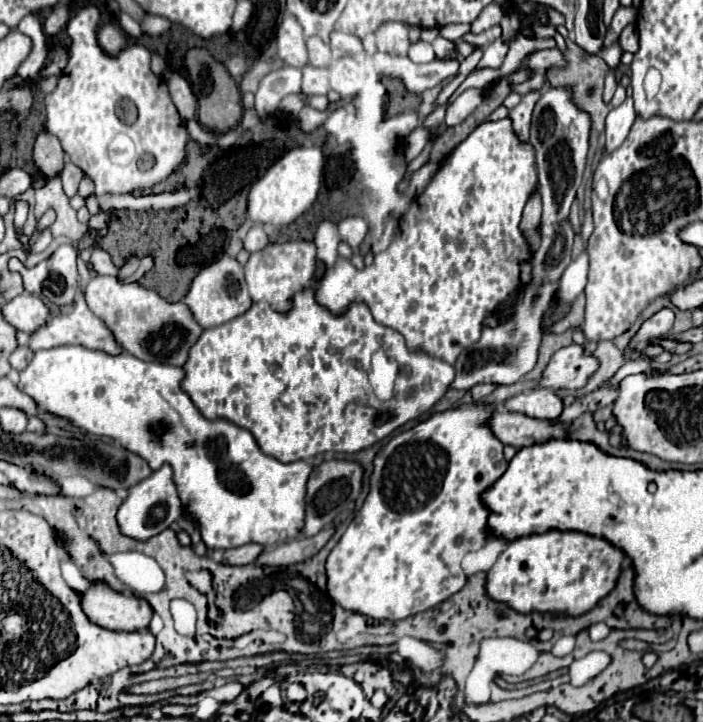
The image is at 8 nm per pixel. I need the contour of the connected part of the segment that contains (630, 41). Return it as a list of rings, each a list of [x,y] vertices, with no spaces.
[[[629,24],[621,32],[618,43],[623,51],[635,54],[639,49],[639,35],[635,24]]]

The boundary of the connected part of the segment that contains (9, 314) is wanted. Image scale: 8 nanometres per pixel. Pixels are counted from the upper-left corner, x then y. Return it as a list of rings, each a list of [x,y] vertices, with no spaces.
[[[27,291],[17,295],[15,299],[5,301],[1,311],[7,323],[11,323],[17,331],[25,333],[33,333],[49,317],[49,309],[43,305],[43,301]]]

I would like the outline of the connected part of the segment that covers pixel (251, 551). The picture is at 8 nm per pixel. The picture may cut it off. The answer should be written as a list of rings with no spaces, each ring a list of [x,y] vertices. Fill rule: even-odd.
[[[241,545],[239,549],[227,549],[223,553],[223,563],[225,565],[255,563],[255,559],[261,555],[261,551],[263,551],[261,545]]]

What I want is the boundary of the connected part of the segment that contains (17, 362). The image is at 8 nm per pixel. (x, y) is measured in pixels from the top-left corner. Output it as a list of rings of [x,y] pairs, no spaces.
[[[17,347],[17,349],[11,353],[9,363],[11,363],[13,369],[21,369],[21,371],[23,371],[23,369],[29,365],[31,359],[33,359],[33,351],[31,351],[31,349],[27,349],[27,347]]]

